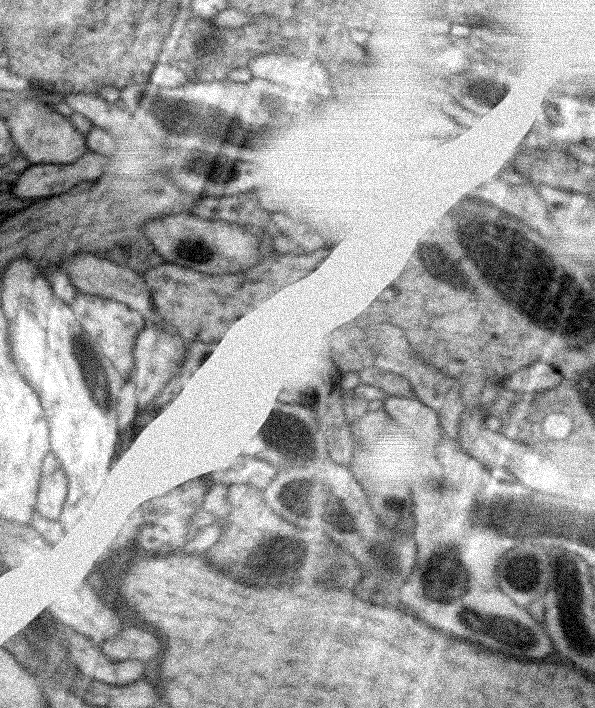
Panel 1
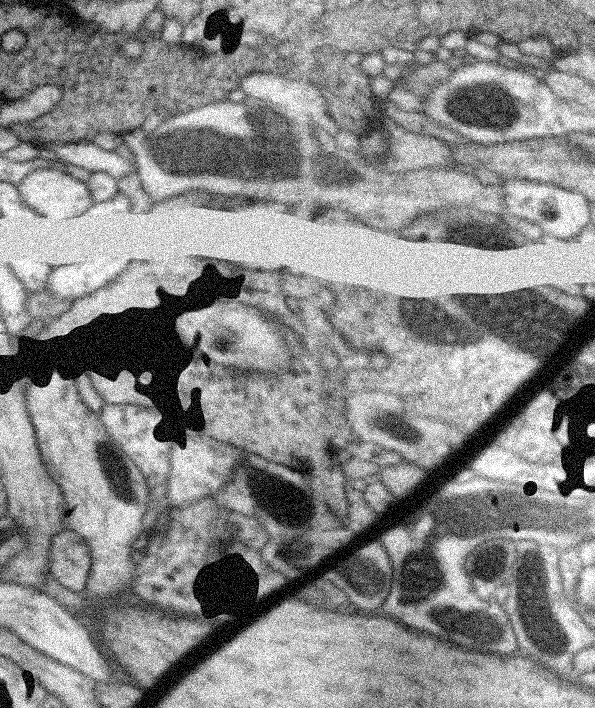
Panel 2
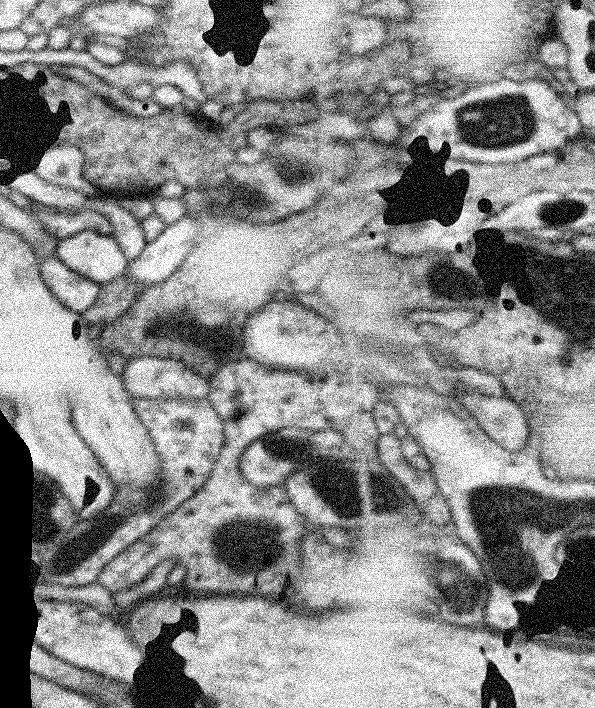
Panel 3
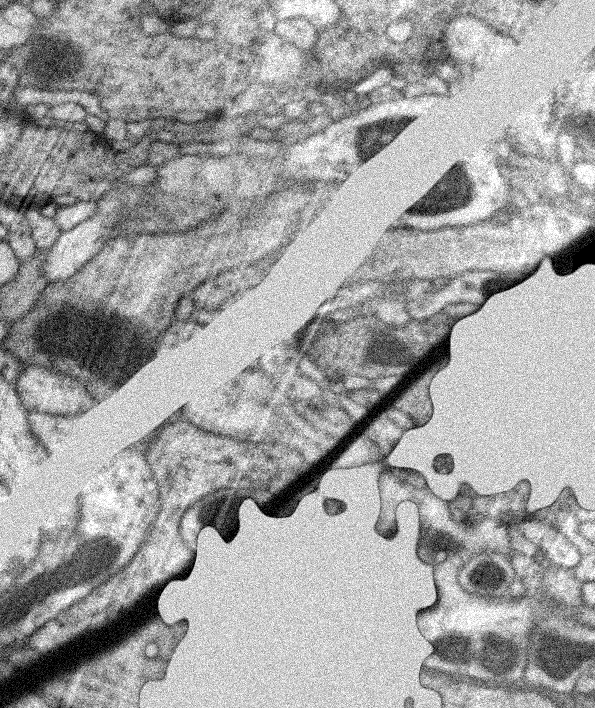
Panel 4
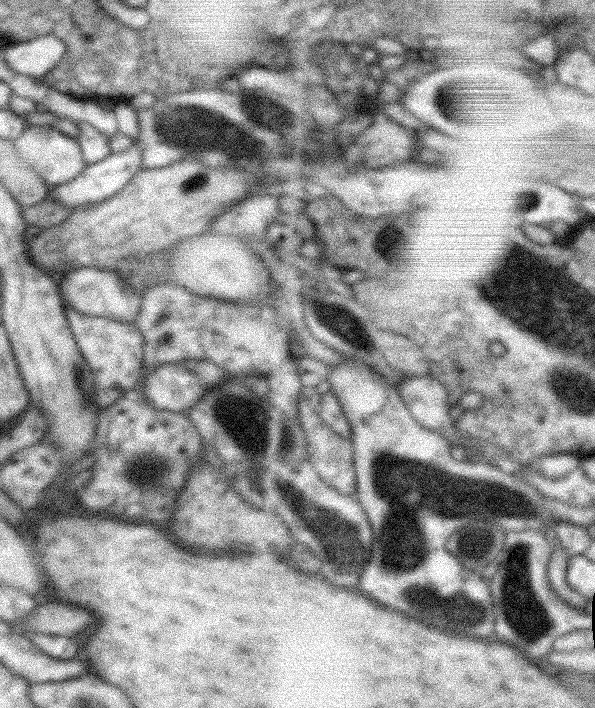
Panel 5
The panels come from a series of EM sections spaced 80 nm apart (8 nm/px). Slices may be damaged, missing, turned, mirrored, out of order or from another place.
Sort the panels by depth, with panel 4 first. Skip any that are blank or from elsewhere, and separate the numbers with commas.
4, 3, 5, 2, 1

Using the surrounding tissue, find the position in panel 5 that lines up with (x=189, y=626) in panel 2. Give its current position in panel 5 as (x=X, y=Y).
(x=134, y=533)

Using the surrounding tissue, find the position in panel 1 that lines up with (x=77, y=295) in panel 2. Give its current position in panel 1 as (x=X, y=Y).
(x=57, y=190)

